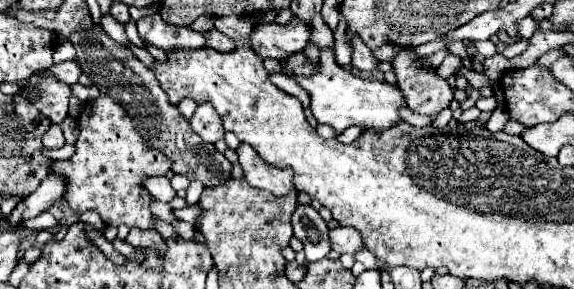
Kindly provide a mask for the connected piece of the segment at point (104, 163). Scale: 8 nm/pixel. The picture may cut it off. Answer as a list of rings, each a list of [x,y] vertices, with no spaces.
[[[99,96],[97,100],[87,102],[79,116],[79,128],[81,132],[75,144],[75,154],[69,160],[57,160],[53,168],[55,172],[63,172],[67,178],[65,200],[69,206],[77,214],[95,210],[109,226],[127,224],[129,228],[153,230],[157,218],[151,214],[149,206],[155,198],[147,192],[143,180],[165,176],[171,160],[167,160],[165,154],[151,150],[143,138],[135,134],[131,118],[127,118],[127,112],[111,98]]]

